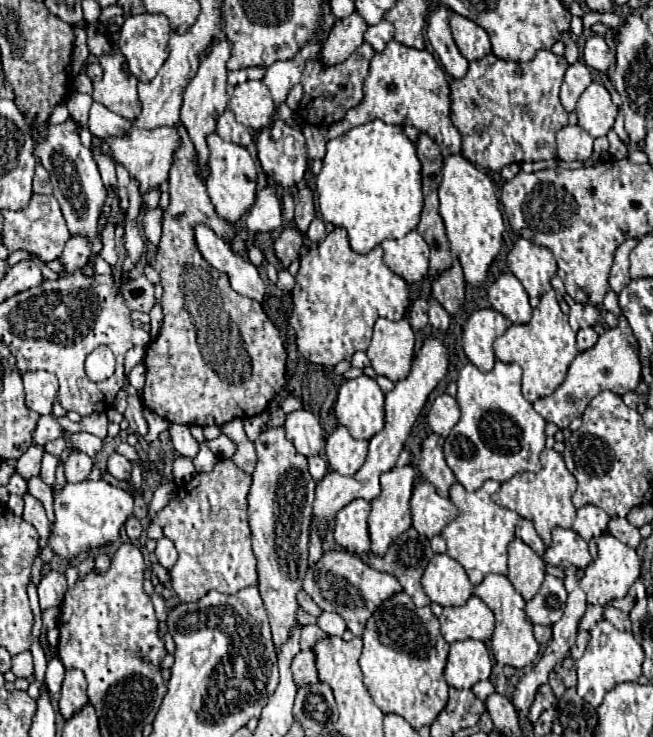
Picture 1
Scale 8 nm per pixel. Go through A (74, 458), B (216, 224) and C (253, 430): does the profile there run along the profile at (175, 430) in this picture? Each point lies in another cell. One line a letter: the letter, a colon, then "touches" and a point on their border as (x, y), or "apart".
A: apart
B: touches (180, 423)
C: apart

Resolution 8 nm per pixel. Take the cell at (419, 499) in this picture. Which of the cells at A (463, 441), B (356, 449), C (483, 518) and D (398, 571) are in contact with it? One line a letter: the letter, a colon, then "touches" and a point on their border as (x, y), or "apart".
A: apart
B: apart
C: touches (455, 516)
D: touches (419, 532)

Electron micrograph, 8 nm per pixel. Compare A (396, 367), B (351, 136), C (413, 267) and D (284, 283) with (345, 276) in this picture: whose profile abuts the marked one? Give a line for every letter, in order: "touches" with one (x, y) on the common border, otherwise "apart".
A: touches (375, 322)
B: touches (349, 242)
C: touches (389, 267)
D: touches (294, 285)

